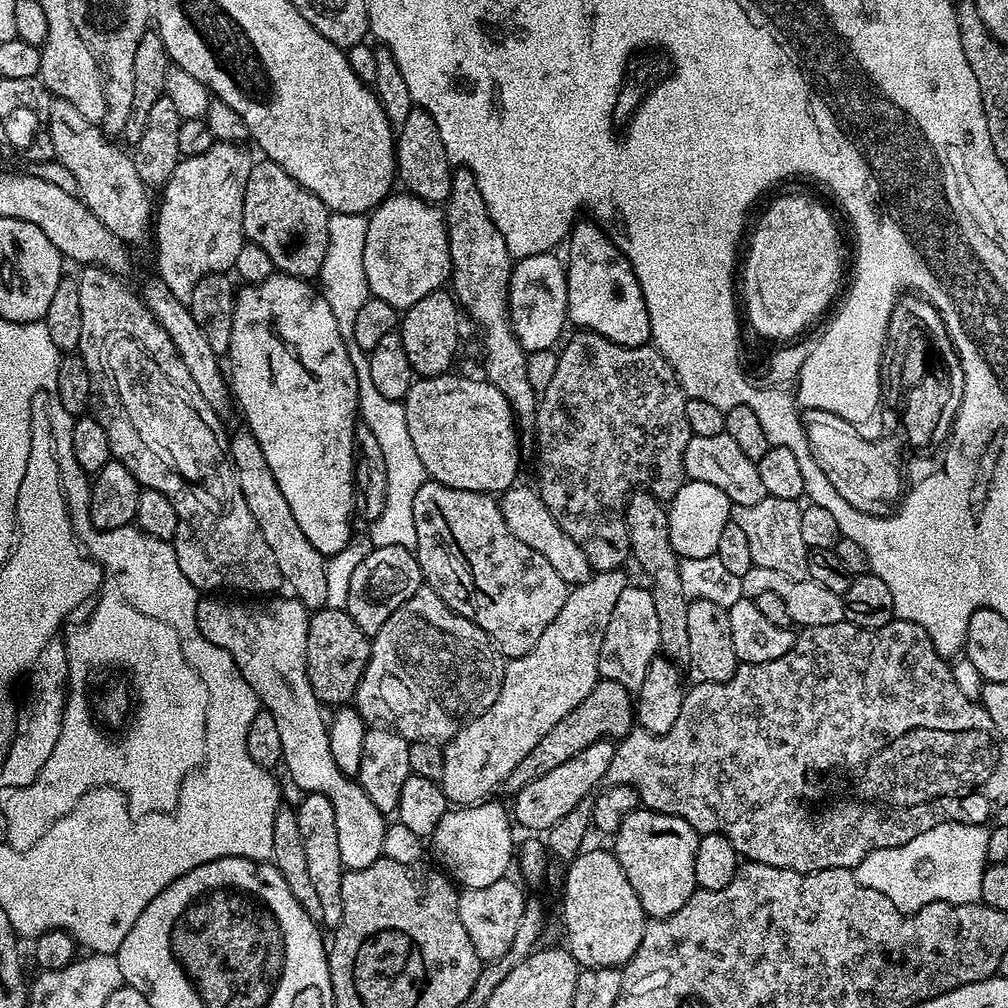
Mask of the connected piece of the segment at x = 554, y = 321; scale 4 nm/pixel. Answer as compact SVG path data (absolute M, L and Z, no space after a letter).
M553 253L531 255L530 258L517 260L513 263L511 284L508 287L509 320L520 345L525 352L552 348L560 336L564 324L567 321L568 306L568 281L567 271L563 261L555 257Z

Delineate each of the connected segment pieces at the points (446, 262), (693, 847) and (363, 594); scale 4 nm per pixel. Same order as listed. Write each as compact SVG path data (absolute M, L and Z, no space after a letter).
M396 195L387 196L367 217L362 266L369 293L394 309L403 310L449 283L452 259L443 211L417 196Z
M637 808L625 816L613 840L612 846L616 861L622 866L634 894L638 894L638 902L642 902L645 917L663 918L682 910L686 902L698 891L694 878L694 854L697 850L699 833L693 830L681 816L663 815L661 812Z
M402 546L373 547L358 563L349 579L347 619L356 623L365 637L371 638L384 625L386 618L390 618L398 606L405 604L421 588L420 564L413 549Z

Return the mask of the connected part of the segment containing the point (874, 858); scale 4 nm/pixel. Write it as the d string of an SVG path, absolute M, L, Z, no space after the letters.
M939 824L918 838L910 838L902 846L874 850L854 871L856 881L862 886L870 886L870 890L878 890L878 894L886 894L900 912L916 912L923 904L930 902L946 902L947 904L975 904L980 900L982 890L982 874L988 864L986 842L989 829L982 824Z

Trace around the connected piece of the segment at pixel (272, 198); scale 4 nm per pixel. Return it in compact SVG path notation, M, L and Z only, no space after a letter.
M267 158L255 161L250 170L250 178L246 178L246 194L242 202L242 226L245 241L262 246L266 254L270 254L273 269L285 276L297 276L300 280L311 281L319 277L323 256L328 246L328 219L330 210L313 193L307 192L297 180L290 178L282 166Z

